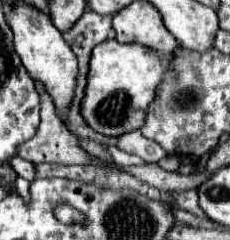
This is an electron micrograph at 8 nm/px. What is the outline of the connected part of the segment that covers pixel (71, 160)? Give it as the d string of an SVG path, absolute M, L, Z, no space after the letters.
M36 82L36 90L42 100L40 112L40 126L32 140L20 144L16 148L18 156L28 162L58 162L58 164L100 164L98 160L90 158L80 146L78 140L70 134L66 124L56 116L54 104L44 92L44 86Z

